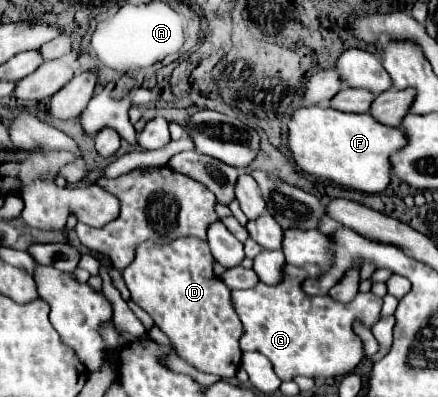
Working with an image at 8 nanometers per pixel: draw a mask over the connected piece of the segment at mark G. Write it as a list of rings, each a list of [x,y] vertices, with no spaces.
[[[283,265],[283,281],[277,285],[265,285],[257,283],[251,289],[237,289],[231,291],[231,301],[233,307],[243,323],[243,335],[239,339],[243,351],[259,351],[263,353],[271,363],[281,381],[291,381],[295,375],[305,375],[305,377],[337,377],[337,375],[347,375],[351,373],[359,361],[365,357],[363,343],[359,335],[353,331],[355,321],[361,323],[363,327],[371,329],[379,319],[381,319],[381,305],[383,299],[373,295],[371,291],[367,293],[357,293],[357,297],[349,303],[339,303],[329,295],[307,295],[301,289],[301,283],[307,279],[305,271],[293,267],[293,265]]]

